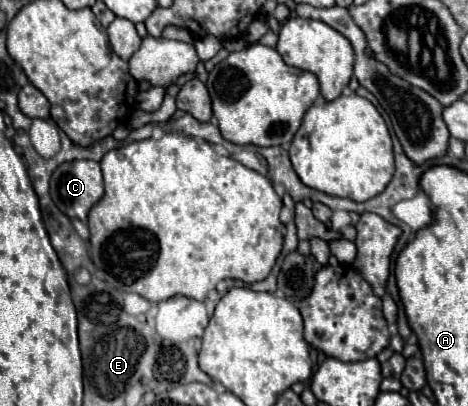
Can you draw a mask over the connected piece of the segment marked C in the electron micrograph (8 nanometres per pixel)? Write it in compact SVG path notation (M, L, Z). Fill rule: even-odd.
M95 161L61 163L51 175L51 199L69 219L87 223L87 213L101 197L103 177Z

